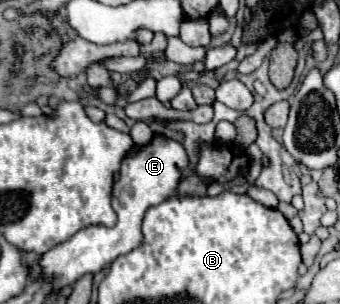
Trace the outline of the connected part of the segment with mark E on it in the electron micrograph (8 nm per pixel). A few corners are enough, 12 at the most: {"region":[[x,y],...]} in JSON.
{"region":[[166,136],[126,154],[112,228],[88,226],[48,250],[54,286],[100,272],[142,244],[144,212],[176,194],[188,166]]}

